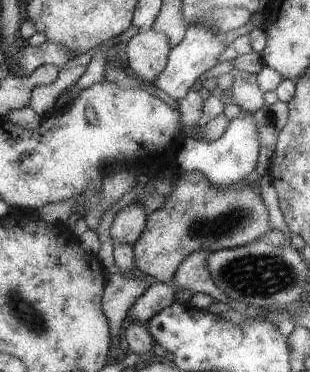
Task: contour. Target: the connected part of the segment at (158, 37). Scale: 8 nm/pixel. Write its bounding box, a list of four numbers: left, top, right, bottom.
[126,30,169,83]

